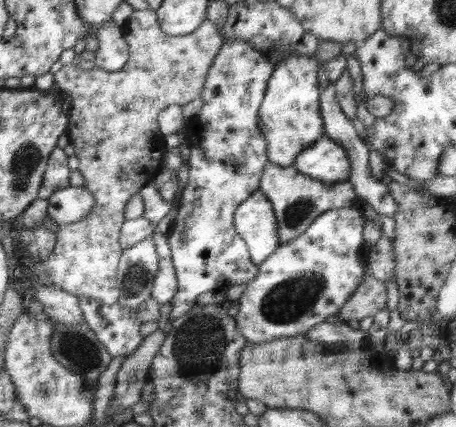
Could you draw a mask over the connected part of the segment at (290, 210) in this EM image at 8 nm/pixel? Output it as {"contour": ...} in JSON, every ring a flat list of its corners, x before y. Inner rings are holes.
{"contour":[[271,161,266,165,261,176,260,189,271,201,277,219,280,245,303,234,317,216,334,208,351,207,357,201,355,189,348,180,325,183,301,175,294,167,275,166,276,164]]}

